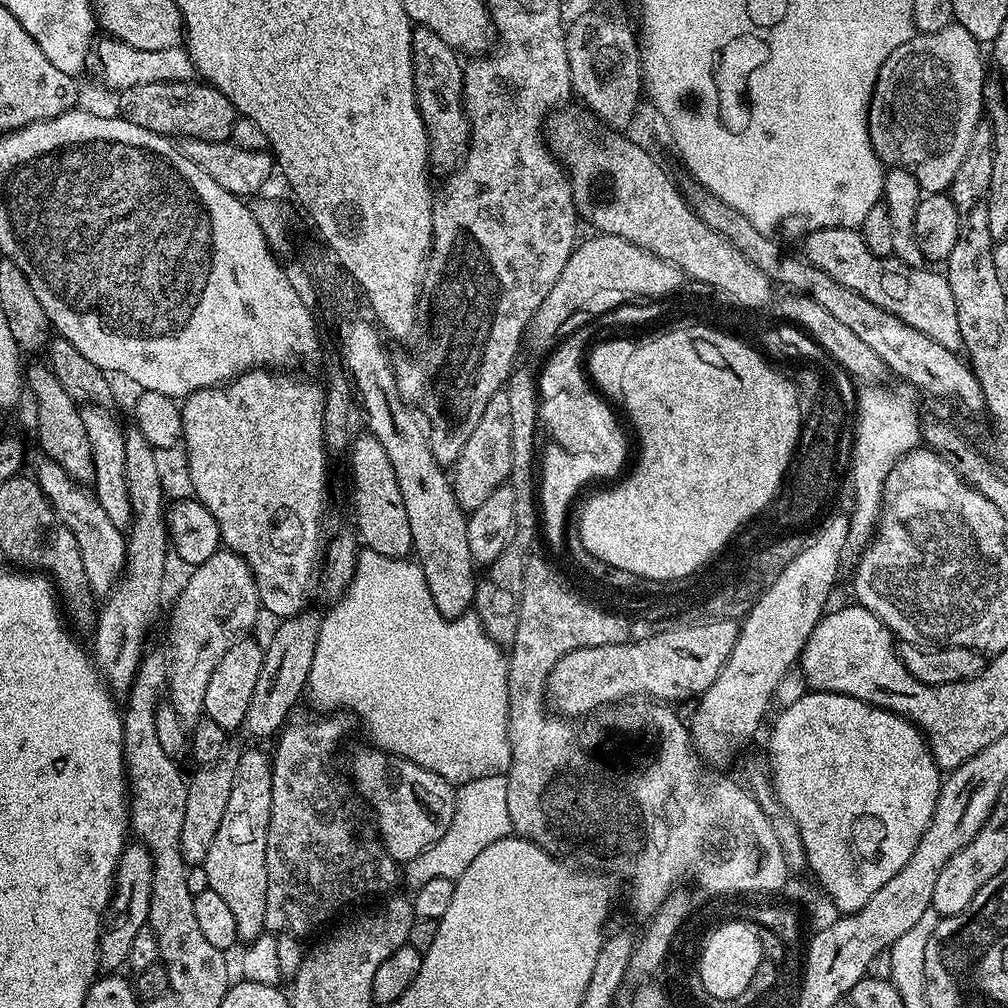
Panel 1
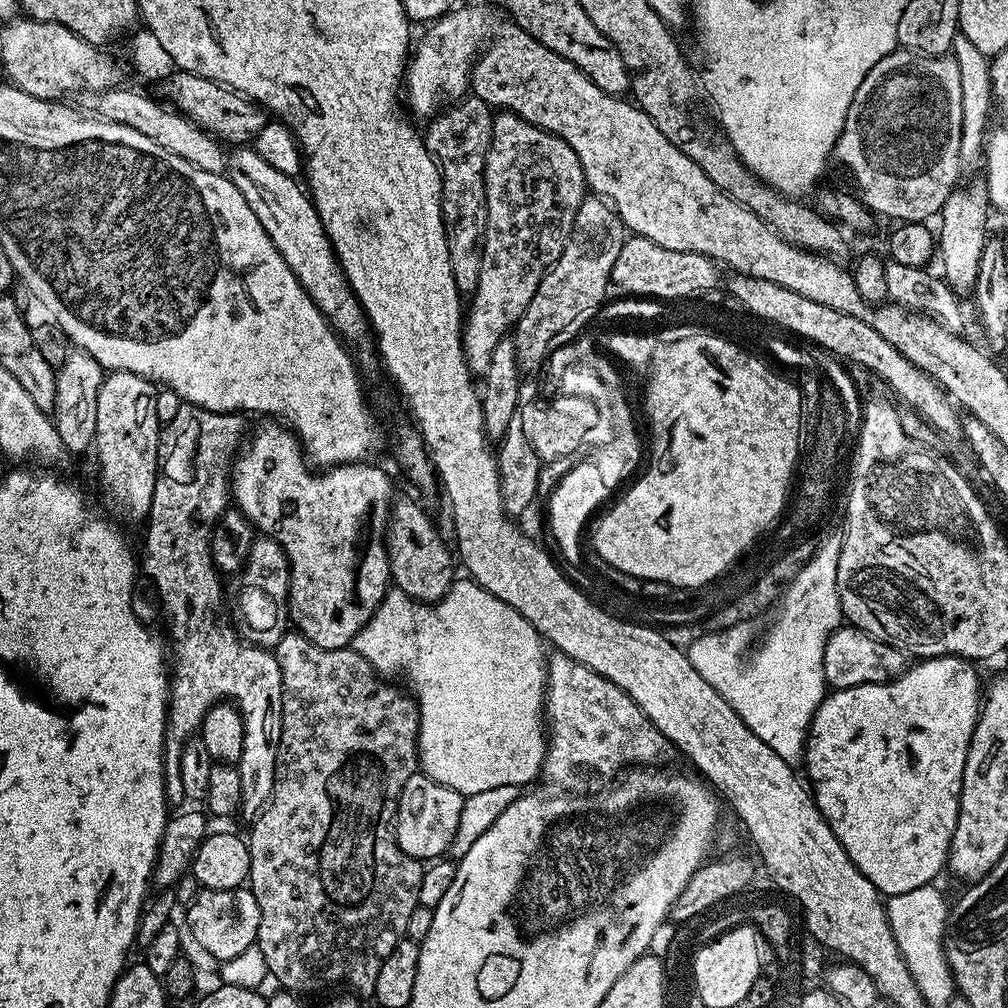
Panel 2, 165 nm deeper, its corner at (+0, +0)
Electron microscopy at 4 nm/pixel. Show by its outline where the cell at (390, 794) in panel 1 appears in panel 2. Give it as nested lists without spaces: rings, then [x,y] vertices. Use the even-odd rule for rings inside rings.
[[[417,774],[402,786],[400,801],[396,807],[396,841],[401,850],[415,860],[432,862],[443,857],[454,842],[458,830],[458,818],[462,818],[464,797],[454,790],[431,780],[429,776]]]

